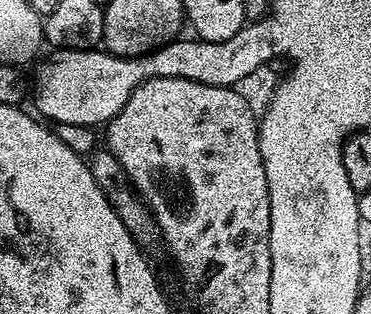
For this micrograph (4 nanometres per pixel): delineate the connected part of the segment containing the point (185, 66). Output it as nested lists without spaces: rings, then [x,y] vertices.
[[[251,20],[243,26],[235,36],[228,41],[204,42],[197,37],[179,37],[162,47],[150,51],[146,55],[120,56],[113,55],[104,49],[86,50],[64,50],[62,48],[53,50],[36,69],[32,75],[32,97],[36,99],[37,109],[44,115],[45,120],[54,123],[84,124],[89,127],[96,127],[96,124],[107,124],[114,119],[116,113],[127,103],[128,97],[134,92],[139,84],[146,79],[156,77],[180,77],[181,79],[199,81],[204,85],[216,85],[217,87],[237,86],[243,77],[248,77],[253,70],[265,67],[274,60],[286,56],[286,47],[265,47],[261,37],[247,38],[247,31],[262,32],[262,25],[258,20]]]

